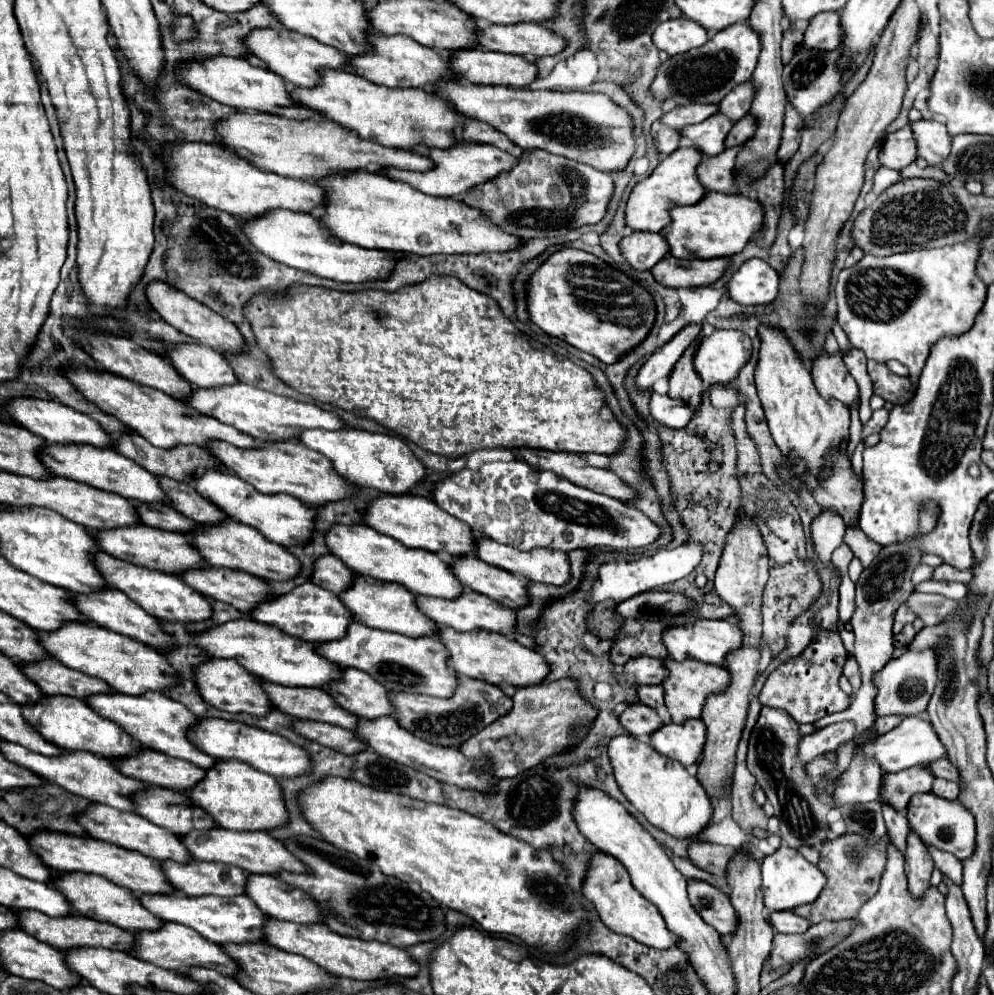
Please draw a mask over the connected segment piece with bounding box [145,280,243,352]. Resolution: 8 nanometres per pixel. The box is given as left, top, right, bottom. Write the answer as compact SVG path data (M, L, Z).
M153 280L151 284L145 286L145 296L147 296L149 304L153 306L153 310L157 310L165 322L169 322L177 330L189 334L191 338L201 340L209 348L213 348L217 352L239 352L239 350L243 350L243 338L241 338L235 324L231 324L229 320L225 320L223 316L219 316L217 312L213 312L205 304L191 300L191 296L187 296L185 292L171 288L171 284L163 284L163 280Z

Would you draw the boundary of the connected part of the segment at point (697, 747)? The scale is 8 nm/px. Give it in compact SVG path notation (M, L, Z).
M685 720L683 724L667 722L649 736L649 744L657 752L679 760L683 766L695 764L699 760L703 742L705 726L701 720Z

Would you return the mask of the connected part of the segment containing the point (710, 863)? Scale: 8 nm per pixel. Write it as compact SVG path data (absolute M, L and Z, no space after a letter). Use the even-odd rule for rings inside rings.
M693 840L687 850L687 856L697 868L701 868L709 874L725 876L727 862L735 854L735 850L737 848L731 848L731 846L719 846L719 844L711 844L711 842Z

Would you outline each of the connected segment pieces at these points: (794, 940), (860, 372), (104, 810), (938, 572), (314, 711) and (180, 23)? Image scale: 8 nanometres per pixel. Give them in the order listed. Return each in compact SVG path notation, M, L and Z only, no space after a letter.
M855 918L843 920L827 920L807 928L803 934L775 934L773 950L767 958L771 970L783 970L799 962L809 962L823 952L835 948L835 944L843 942L857 926Z
M849 348L843 352L843 360L851 372L851 376L855 378L857 386L859 386L859 394L861 394L861 424L867 424L873 410L869 408L869 398L873 396L873 384L871 378L867 374L867 358L863 356L863 352L859 352L857 348Z
M91 804L91 808L87 808L87 812L79 812L79 824L83 824L83 830L91 836L91 838L99 838L105 842L113 842L117 846L123 846L127 850L137 850L143 856L149 856L153 860L175 860L175 862L189 862L191 856L185 850L185 846L181 844L179 836L157 826L151 824L149 820L141 818L135 812L119 812L111 806L103 806L103 804Z
M941 564L941 566L935 566L933 568L933 576L931 580L945 580L945 582L963 582L967 584L971 580L971 570L955 570L947 564Z
M261 682L261 688L269 696L271 704L295 718L301 720L319 720L327 724L335 724L347 730L355 730L357 716L335 704L335 700L319 688L303 688L303 686L281 686L271 682Z
M177 16L175 24L175 40L189 40L193 38L195 30L193 30L193 20L189 16Z

